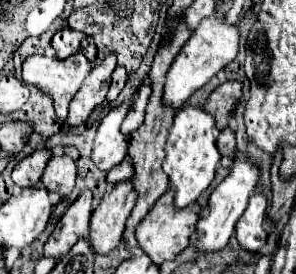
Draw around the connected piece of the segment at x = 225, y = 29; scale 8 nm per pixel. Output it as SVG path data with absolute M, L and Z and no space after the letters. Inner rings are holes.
M207 17L199 27L193 31L189 41L183 45L181 53L175 57L165 83L165 95L163 101L169 103L173 109L179 109L189 95L193 95L197 89L201 89L211 77L217 75L225 65L229 65L237 57L239 49L239 29L235 25L229 25L225 19L219 17Z

